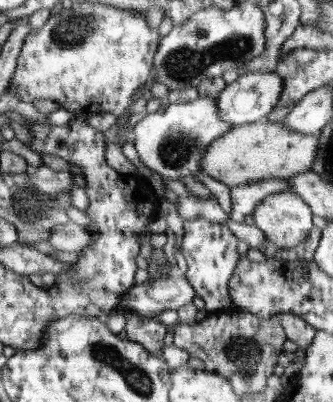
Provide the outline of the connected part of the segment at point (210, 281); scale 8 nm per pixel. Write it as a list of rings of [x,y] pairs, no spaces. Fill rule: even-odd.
[[[200,218],[184,221],[184,235],[181,241],[181,252],[187,261],[187,273],[184,277],[195,290],[195,294],[205,302],[208,314],[232,308],[229,297],[229,280],[239,263],[237,237],[225,223],[215,223]]]

